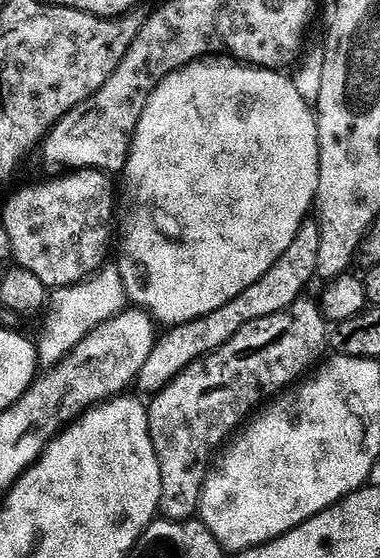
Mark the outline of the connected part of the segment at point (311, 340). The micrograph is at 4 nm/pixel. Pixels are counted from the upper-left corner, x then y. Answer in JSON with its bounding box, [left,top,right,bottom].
[147,297,329,521]

